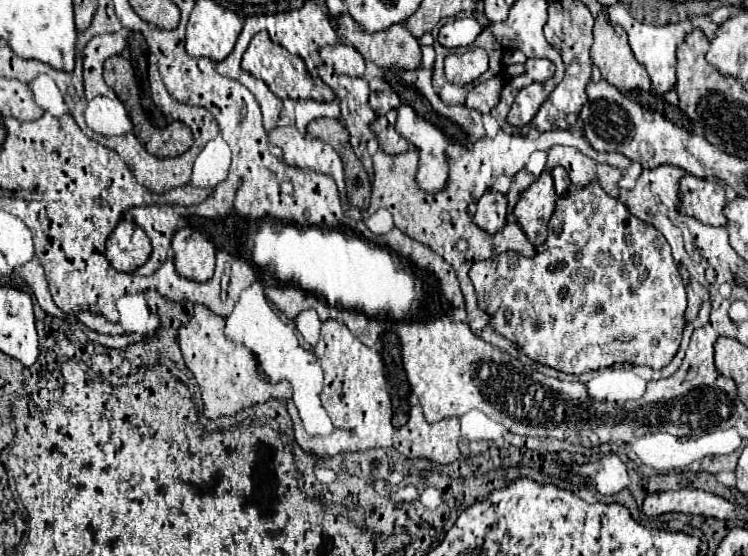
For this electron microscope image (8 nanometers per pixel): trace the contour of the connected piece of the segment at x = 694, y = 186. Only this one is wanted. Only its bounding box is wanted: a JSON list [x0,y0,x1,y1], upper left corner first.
[679,176,725,226]

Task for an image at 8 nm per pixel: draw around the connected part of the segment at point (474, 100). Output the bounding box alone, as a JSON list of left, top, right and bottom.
[465,76,503,114]

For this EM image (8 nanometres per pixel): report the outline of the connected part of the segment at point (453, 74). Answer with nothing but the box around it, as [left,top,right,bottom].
[444,47,489,84]

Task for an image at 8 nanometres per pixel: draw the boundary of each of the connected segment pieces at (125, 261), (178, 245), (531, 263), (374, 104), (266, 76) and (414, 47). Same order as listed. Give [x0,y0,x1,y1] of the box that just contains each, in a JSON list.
[[107,220,153,272],[171,228,215,282],[469,184,687,374],[369,78,401,114],[241,32,335,102],[335,16,421,70]]

